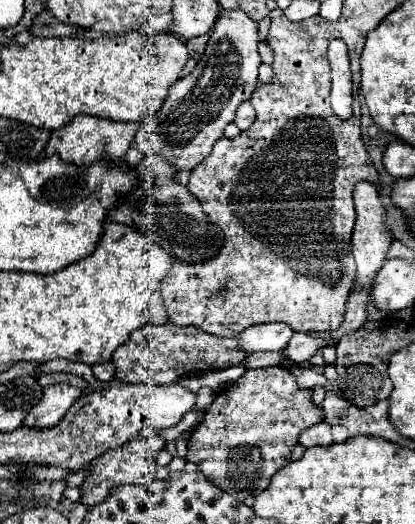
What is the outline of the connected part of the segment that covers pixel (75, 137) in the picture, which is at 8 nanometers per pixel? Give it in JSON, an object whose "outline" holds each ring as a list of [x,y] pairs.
{"outline":[[[75,116],[67,126],[53,130],[51,138],[45,146],[45,154],[53,156],[59,154],[59,158],[67,164],[75,166],[89,166],[99,160],[121,160],[135,134],[139,130],[139,122],[115,122],[115,120],[105,120],[105,118],[95,118],[95,116]]]}

